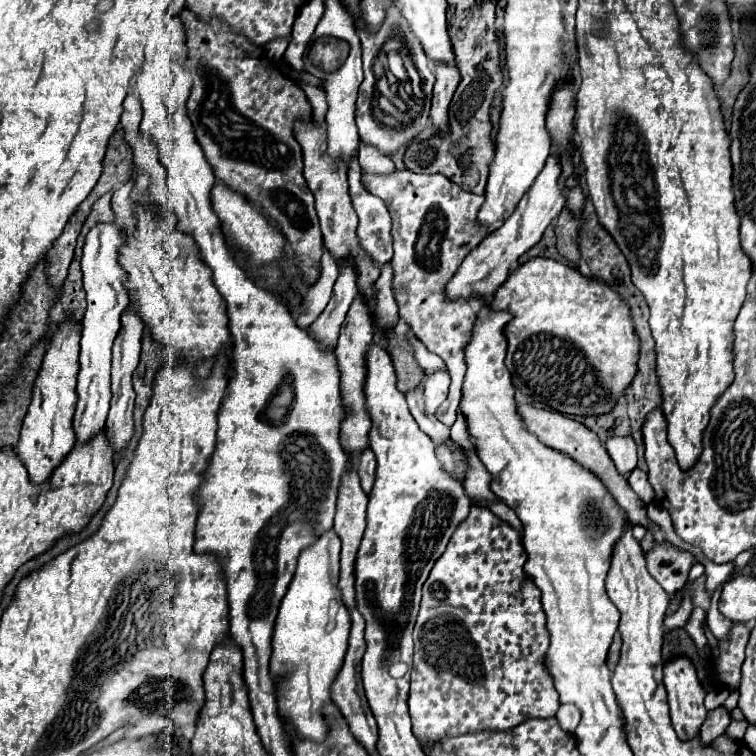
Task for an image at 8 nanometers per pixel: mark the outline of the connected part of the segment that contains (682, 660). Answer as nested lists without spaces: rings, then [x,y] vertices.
[[[687,656],[669,658],[663,666],[663,674],[671,708],[671,724],[681,740],[689,740],[691,734],[699,732],[707,716],[704,706],[706,692]]]

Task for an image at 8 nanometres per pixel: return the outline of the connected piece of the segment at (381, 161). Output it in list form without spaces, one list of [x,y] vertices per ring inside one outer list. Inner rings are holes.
[[[361,144],[359,148],[359,164],[361,164],[361,172],[367,174],[391,174],[395,172],[395,164],[389,156],[383,156],[381,152],[377,152],[373,146],[365,146]]]

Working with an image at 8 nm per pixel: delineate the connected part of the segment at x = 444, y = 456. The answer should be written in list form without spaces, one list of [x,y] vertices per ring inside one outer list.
[[[449,440],[449,442],[441,442],[435,444],[435,456],[441,462],[441,468],[453,476],[455,480],[463,482],[465,474],[469,470],[469,462],[467,462],[467,450],[461,448],[457,442]]]

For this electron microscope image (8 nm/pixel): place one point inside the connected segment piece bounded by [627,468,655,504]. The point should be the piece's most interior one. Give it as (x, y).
(638, 480)

